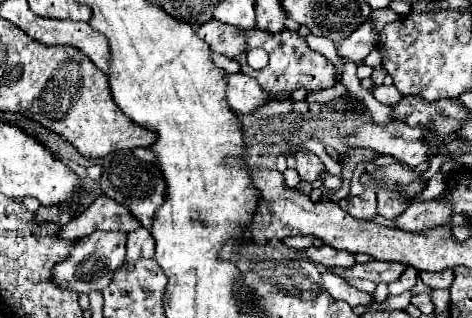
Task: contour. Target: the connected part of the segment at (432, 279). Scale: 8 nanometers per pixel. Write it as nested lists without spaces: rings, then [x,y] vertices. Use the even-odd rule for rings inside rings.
[[[442,270],[442,272],[420,272],[420,278],[426,286],[430,288],[442,288],[448,290],[454,282],[454,272],[452,270]]]

